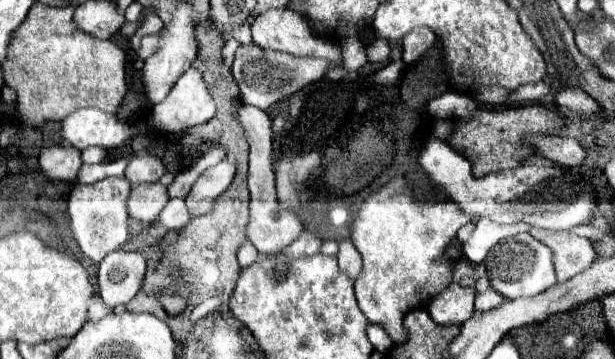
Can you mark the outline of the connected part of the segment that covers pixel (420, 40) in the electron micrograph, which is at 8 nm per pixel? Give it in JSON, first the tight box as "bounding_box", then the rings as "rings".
{"bounding_box":[402,27,436,63],"rings":[[[418,27],[412,29],[404,39],[402,39],[402,59],[404,63],[414,63],[422,53],[426,53],[436,41],[436,35],[428,27]]]}

